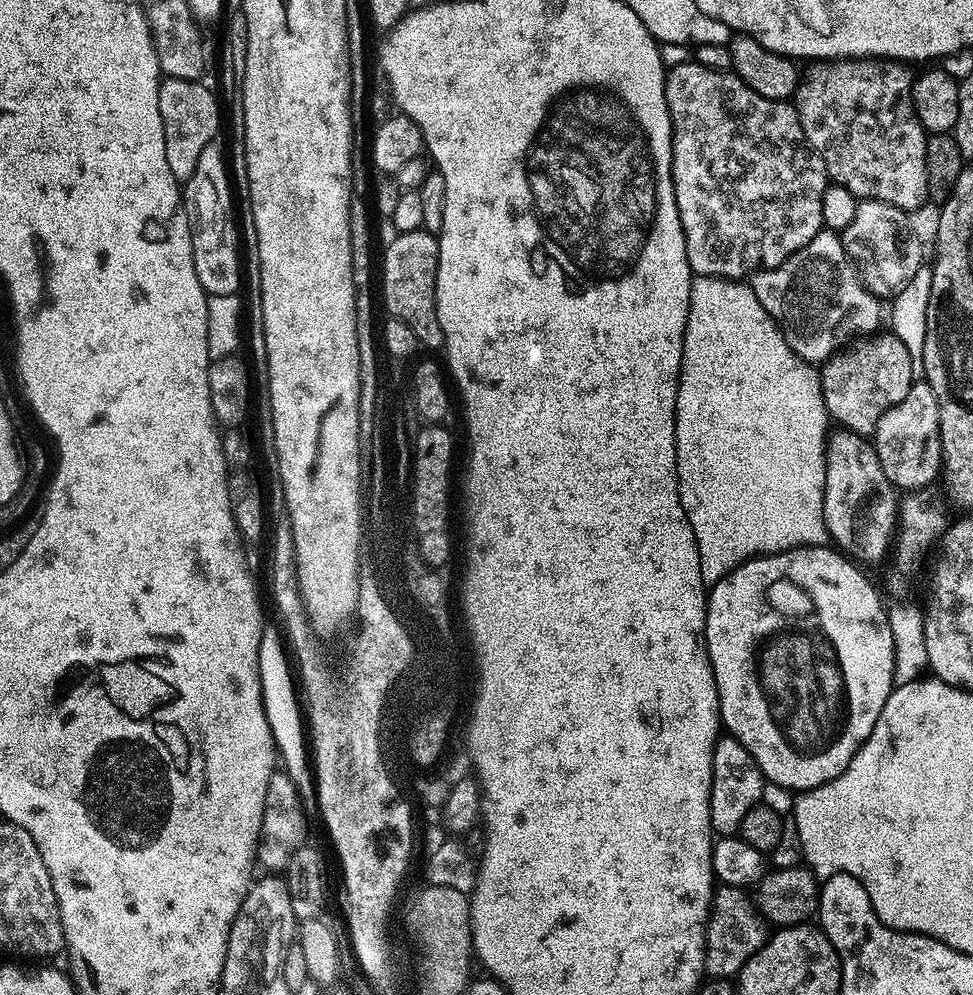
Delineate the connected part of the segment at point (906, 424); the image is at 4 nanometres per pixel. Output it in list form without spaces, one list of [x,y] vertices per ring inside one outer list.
[[[914,382],[910,386],[910,394],[882,414],[874,433],[874,447],[886,478],[897,490],[924,490],[920,488],[935,480],[937,483],[942,472],[939,408],[938,399],[929,384]]]

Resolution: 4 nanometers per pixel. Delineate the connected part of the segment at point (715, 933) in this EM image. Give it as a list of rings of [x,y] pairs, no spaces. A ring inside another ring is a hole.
[[[721,883],[712,893],[712,910],[708,914],[708,929],[704,935],[705,973],[712,978],[735,977],[769,935],[766,921],[760,915],[753,897],[743,888]]]

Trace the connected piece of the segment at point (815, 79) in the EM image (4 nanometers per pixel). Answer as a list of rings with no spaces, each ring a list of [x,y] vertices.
[[[883,58],[820,62],[813,68],[816,69],[809,76],[807,73],[801,79],[794,103],[804,136],[822,158],[829,181],[846,186],[846,190],[860,200],[881,200],[909,214],[927,205],[926,142],[929,133],[920,125],[912,105],[913,73],[908,73],[903,63]]]

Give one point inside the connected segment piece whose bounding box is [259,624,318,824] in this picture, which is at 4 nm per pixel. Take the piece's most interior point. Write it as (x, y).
(280, 699)

